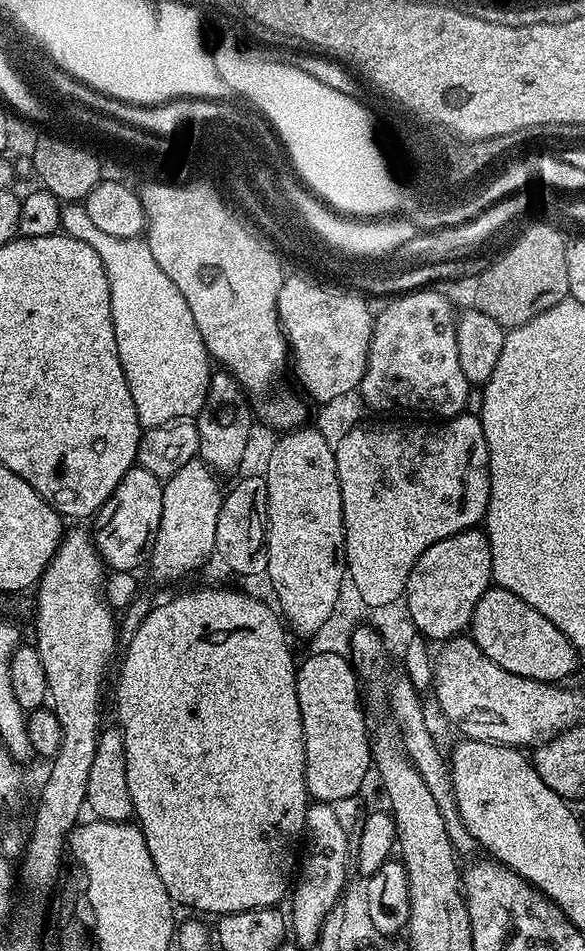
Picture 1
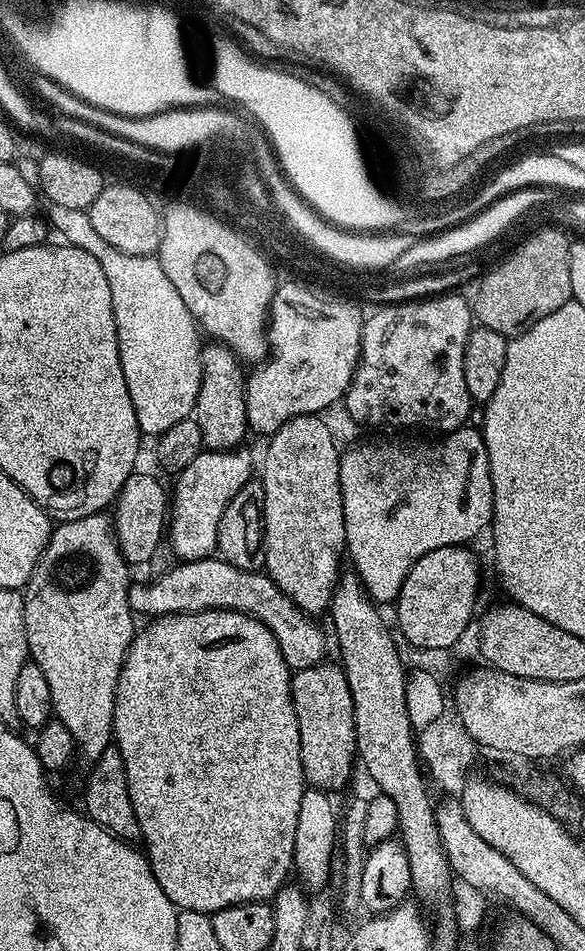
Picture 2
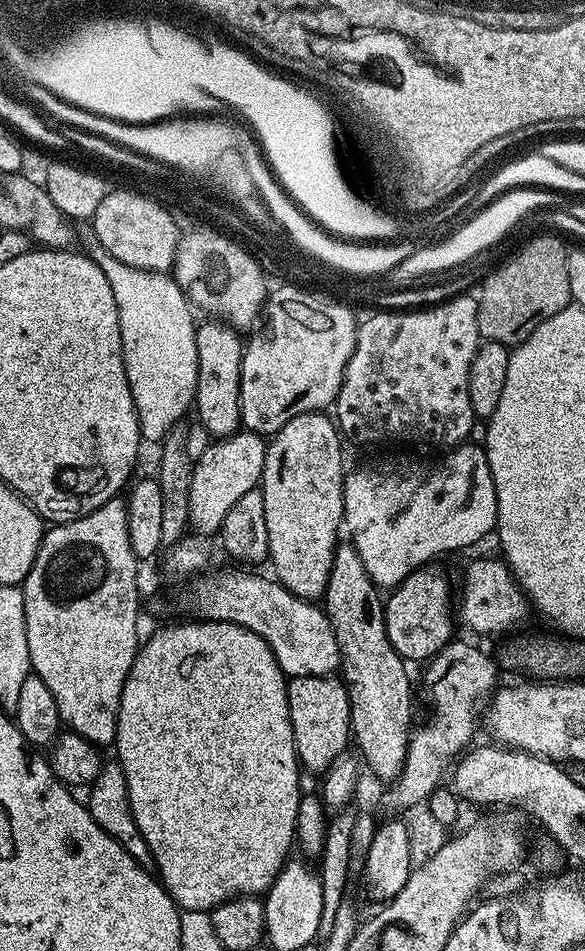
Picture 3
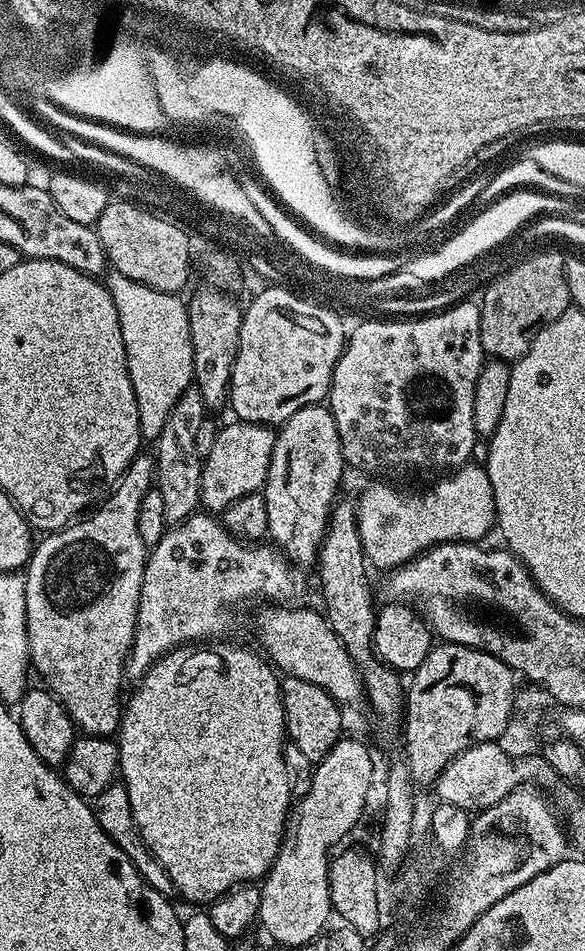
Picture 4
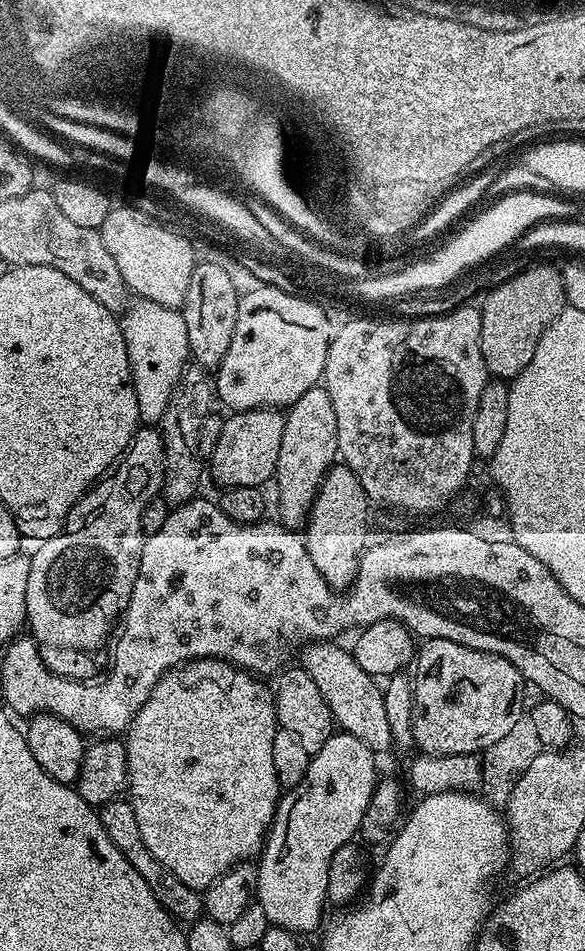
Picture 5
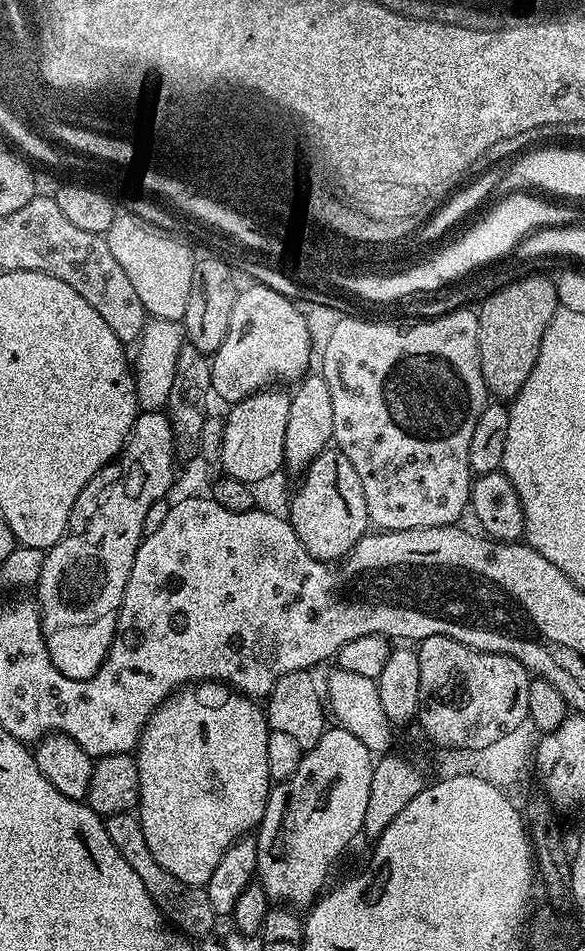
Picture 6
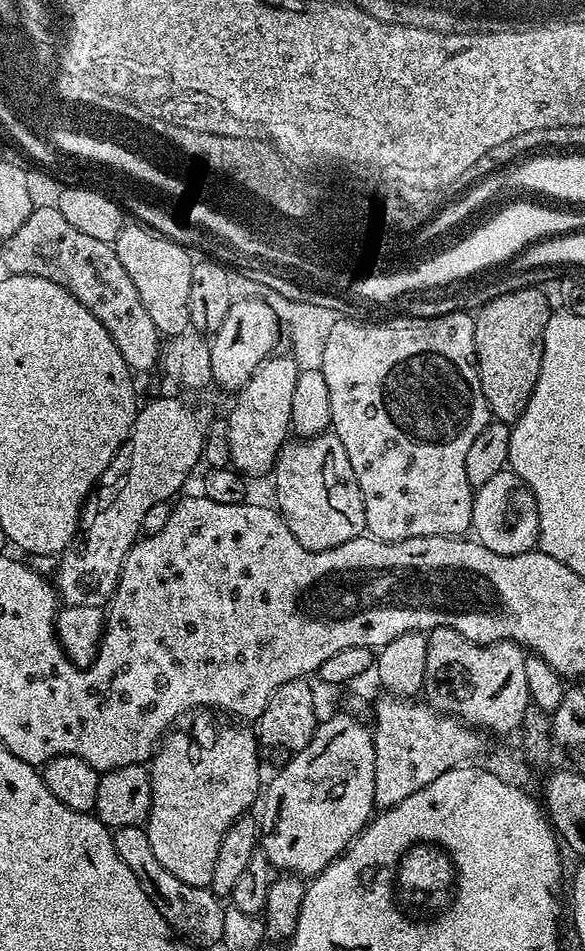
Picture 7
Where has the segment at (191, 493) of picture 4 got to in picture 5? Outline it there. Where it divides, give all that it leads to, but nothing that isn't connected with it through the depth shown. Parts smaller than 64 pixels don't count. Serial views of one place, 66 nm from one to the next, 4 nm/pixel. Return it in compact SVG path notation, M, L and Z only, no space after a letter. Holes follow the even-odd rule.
M199 366L185 368L158 425L164 442L164 485L161 495L169 507L180 507L197 495L204 463L204 458L200 455L201 430L213 406L214 382L207 369Z

